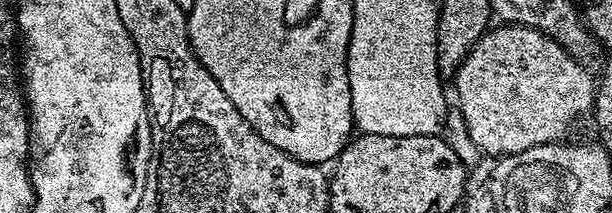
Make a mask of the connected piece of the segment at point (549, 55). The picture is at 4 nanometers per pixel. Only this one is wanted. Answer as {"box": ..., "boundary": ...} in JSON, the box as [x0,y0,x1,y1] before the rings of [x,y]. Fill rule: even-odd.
{"box":[456,25,596,157],"boundary":[[[498,25],[493,29],[487,30],[482,40],[471,49],[468,57],[458,67],[456,82],[458,82],[458,107],[457,114],[461,115],[468,137],[472,137],[472,141],[478,146],[479,152],[483,156],[494,155],[493,157],[501,157],[503,155],[515,155],[516,153],[524,153],[524,149],[532,149],[536,145],[544,145],[545,143],[556,143],[567,138],[566,135],[570,131],[570,126],[577,121],[581,115],[589,116],[591,114],[594,101],[596,98],[596,79],[592,74],[591,68],[586,67],[569,55],[554,39],[549,39],[542,31],[537,31],[531,27],[515,27],[513,25]]]}

